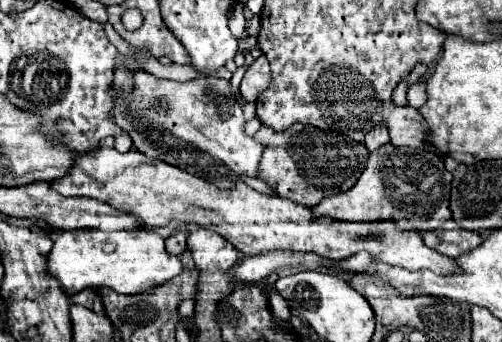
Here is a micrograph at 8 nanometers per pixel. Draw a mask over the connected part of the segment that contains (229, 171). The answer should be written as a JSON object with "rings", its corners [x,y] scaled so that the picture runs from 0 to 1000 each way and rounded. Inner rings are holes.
{"rings":[[[277,208],[269,219],[269,278],[249,278],[233,289],[233,272],[225,266],[229,284],[229,319],[225,319],[225,342],[229,360],[257,395],[265,395],[265,424],[273,442],[285,442],[289,453],[325,465],[329,477],[349,477],[349,488],[361,488],[365,500],[376,500],[392,518],[404,518],[408,529],[424,535],[428,547],[464,547],[472,535],[472,523],[480,512],[492,518],[512,518],[512,494],[516,494],[516,471],[520,453],[528,442],[528,430],[520,418],[512,418],[512,406],[504,395],[488,389],[488,348],[484,348],[484,325],[480,325],[480,301],[468,278],[460,278],[456,266],[456,237],[452,231],[380,231],[369,243],[353,243],[353,237],[329,237],[329,231],[313,231],[301,213]],[[329,284],[337,301],[337,325],[333,330],[317,330],[309,295]]]}

